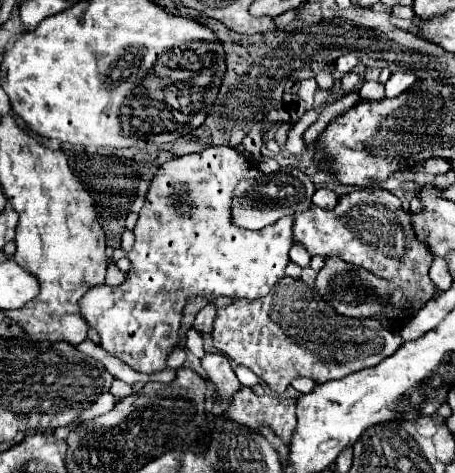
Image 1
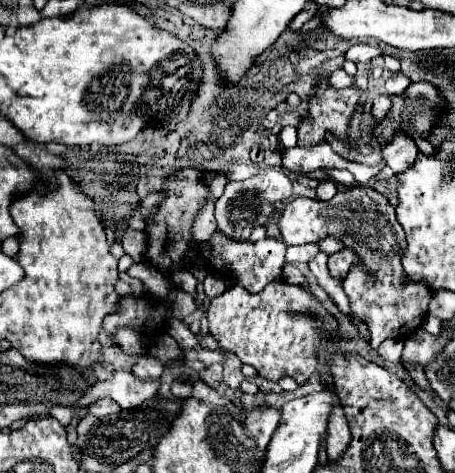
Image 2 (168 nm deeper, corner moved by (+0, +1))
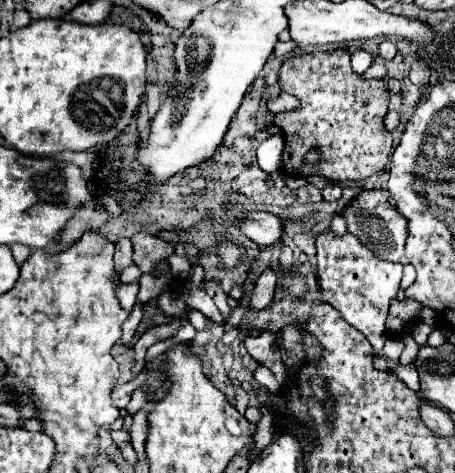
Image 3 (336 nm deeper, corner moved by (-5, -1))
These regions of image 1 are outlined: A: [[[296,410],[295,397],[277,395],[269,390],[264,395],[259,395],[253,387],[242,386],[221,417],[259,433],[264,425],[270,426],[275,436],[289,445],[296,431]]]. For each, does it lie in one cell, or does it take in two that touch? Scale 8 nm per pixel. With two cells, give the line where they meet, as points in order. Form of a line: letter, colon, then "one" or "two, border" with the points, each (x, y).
A: one

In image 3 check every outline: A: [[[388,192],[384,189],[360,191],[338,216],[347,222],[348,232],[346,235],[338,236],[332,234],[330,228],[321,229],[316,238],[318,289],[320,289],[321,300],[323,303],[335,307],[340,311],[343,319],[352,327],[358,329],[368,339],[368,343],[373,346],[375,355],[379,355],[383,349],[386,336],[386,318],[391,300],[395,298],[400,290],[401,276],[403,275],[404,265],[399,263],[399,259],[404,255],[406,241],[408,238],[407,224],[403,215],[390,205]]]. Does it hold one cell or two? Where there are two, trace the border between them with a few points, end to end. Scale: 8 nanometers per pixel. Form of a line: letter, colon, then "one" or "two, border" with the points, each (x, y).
A: two, border (348, 232), (350, 231), (354, 234), (381, 258), (398, 262)

